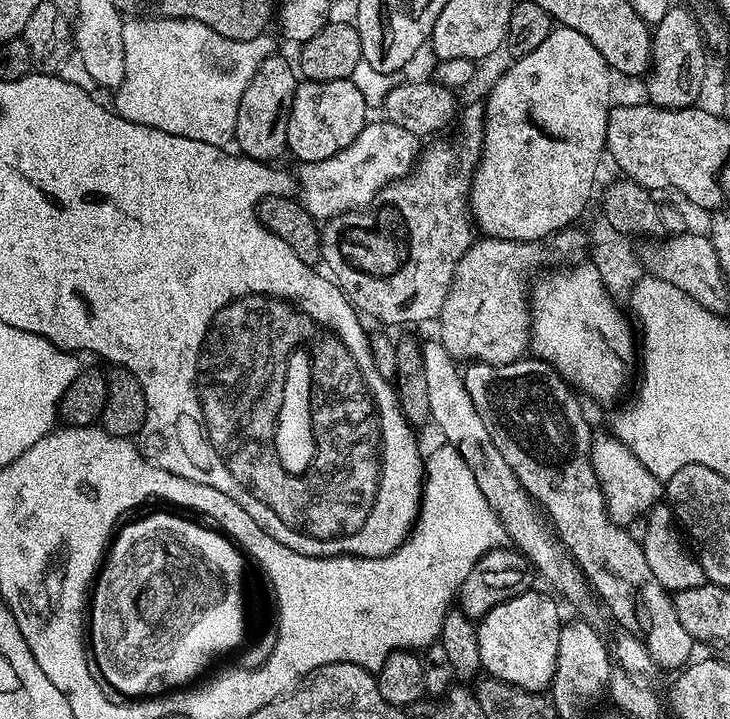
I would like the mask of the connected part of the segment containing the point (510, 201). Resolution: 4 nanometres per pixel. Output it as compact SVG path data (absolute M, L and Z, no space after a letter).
M563 26L553 27L550 35L537 46L530 54L511 61L513 64L501 74L492 88L488 100L484 105L484 145L476 173L472 176L472 190L470 193L470 207L475 227L480 228L485 237L493 236L499 240L523 240L525 242L544 242L557 232L563 232L584 212L588 199L592 196L592 187L596 184L596 171L600 168L600 155L606 152L606 126L608 115L614 106L612 100L612 79L614 73L608 67L606 58L594 50L590 38L582 38L578 30L570 30Z

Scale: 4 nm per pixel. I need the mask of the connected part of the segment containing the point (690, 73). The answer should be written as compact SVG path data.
M687 6L668 7L662 20L654 24L651 33L652 63L646 73L647 99L660 108L693 107L704 88L704 75L708 72L707 54L709 55L696 16Z

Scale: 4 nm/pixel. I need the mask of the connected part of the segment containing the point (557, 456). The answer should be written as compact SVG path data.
M521 358L509 364L469 363L462 372L466 394L470 394L470 402L474 402L478 418L482 418L486 425L490 442L498 446L498 454L506 458L518 482L522 482L524 489L546 513L551 527L560 537L560 543L587 576L599 603L612 611L613 618L620 623L623 631L637 636L644 643L652 655L653 665L683 669L693 659L693 638L686 634L682 622L678 622L678 610L674 610L672 601L673 593L664 588L650 571L643 544L630 538L627 527L612 521L608 502L604 499L604 488L592 465L594 431L588 425L588 416L580 405L581 397L551 364L539 358L528 359Z

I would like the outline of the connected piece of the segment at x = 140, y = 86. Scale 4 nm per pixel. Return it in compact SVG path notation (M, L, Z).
M157 18L158 20L131 20L125 19L124 29L122 30L122 46L126 50L126 74L122 78L120 87L115 89L116 104L114 111L122 118L130 122L138 122L142 126L154 126L154 130L166 130L166 134L178 134L182 138L194 138L194 142L206 142L207 145L218 145L227 147L231 145L236 138L236 123L238 122L238 106L242 102L242 94L246 94L246 86L250 78L258 70L258 66L266 57L273 55L277 51L276 44L271 40L268 34L263 34L250 41L228 40L220 36L200 21L186 19L167 19Z

